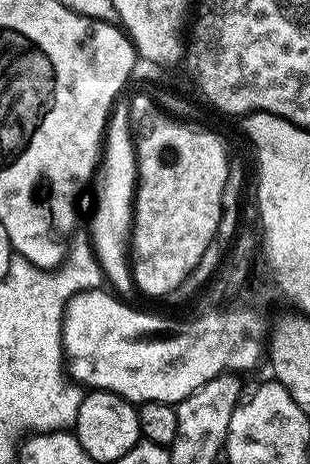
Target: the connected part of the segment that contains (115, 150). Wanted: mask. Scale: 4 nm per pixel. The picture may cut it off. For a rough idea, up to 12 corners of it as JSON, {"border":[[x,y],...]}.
{"border":[[128,98],[105,126],[89,221],[108,288],[135,293],[131,264],[137,151]]}

